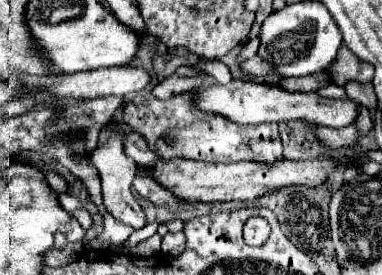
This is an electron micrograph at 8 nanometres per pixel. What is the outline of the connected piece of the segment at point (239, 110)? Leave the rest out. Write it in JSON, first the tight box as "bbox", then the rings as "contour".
{"bbox":[194,80,358,128],"contour":[[[232,80],[224,86],[214,86],[200,90],[194,106],[202,112],[214,112],[230,118],[238,124],[258,124],[258,122],[280,122],[280,120],[306,120],[310,124],[322,124],[330,128],[344,128],[356,122],[358,106],[352,100],[322,98],[314,92],[286,92],[276,86],[268,86],[258,80]]]}

